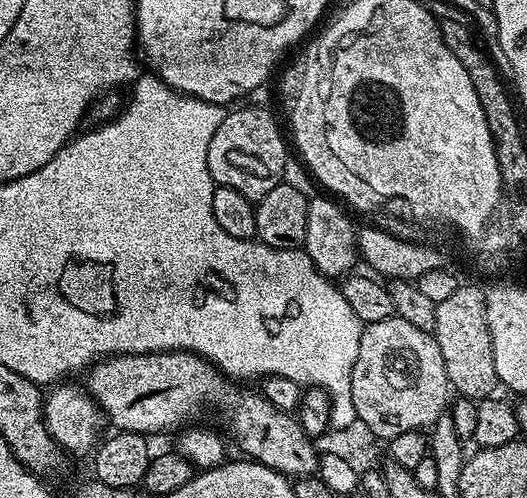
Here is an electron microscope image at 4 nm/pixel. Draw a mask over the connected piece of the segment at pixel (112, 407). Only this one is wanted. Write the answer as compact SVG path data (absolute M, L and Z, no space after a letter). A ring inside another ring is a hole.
M157 351L155 355L114 355L93 363L87 375L86 390L92 400L103 409L107 422L111 426L113 423L113 428L137 431L140 435L152 437L155 431L168 431L171 427L183 428L191 415L198 414L203 407L213 407L220 411L227 438L231 442L233 439L244 450L241 452L247 458L274 469L280 475L303 477L317 474L320 455L312 444L315 443L313 436L304 431L299 418L275 407L263 393L256 392L255 395L252 391L239 391L236 388L239 386L233 380L212 363L207 363L201 355L192 355L189 351Z

